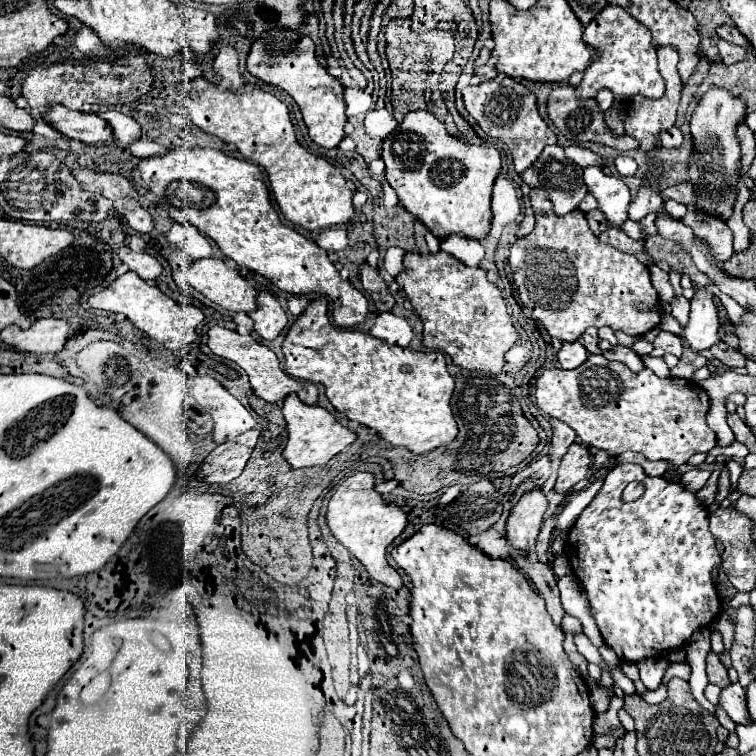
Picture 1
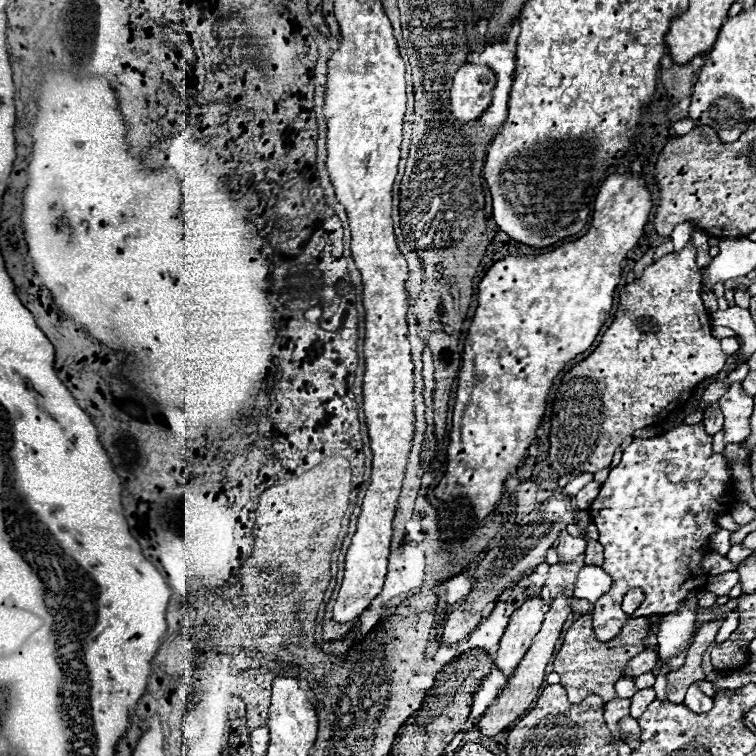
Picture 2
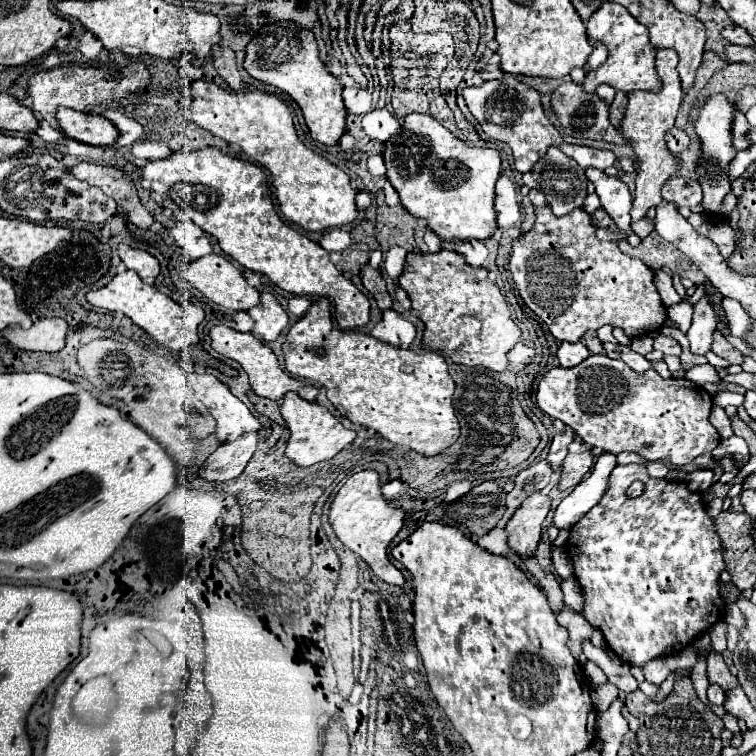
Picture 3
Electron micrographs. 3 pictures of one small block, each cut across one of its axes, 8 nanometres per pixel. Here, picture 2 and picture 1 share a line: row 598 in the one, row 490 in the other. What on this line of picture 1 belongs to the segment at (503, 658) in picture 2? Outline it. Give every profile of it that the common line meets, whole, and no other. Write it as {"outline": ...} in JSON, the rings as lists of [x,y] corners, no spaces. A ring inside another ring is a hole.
{"outline":[[[538,488],[526,492],[512,506],[510,516],[506,520],[506,538],[514,548],[528,550],[534,546],[546,508],[548,508],[546,496]]]}

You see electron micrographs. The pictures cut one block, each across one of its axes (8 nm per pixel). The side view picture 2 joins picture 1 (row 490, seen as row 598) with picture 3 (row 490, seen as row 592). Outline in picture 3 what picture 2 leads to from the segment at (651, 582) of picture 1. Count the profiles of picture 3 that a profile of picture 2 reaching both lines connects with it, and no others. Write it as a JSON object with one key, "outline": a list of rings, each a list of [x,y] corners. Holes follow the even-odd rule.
{"outline":[[[628,464],[628,466],[616,466],[608,478],[608,490],[604,492],[604,496],[600,498],[600,502],[596,506],[592,506],[572,528],[570,528],[570,538],[566,542],[566,550],[572,558],[574,564],[574,574],[576,580],[582,586],[582,596],[584,596],[584,618],[594,624],[606,638],[606,644],[616,652],[616,656],[628,664],[634,666],[644,666],[646,662],[678,652],[682,648],[686,648],[700,632],[706,632],[712,624],[716,624],[722,616],[724,616],[724,602],[720,598],[720,572],[724,570],[724,560],[722,560],[722,546],[718,544],[718,536],[714,536],[714,524],[710,524],[710,516],[704,508],[704,500],[698,492],[690,492],[688,486],[684,482],[668,482],[664,478],[650,478],[646,472],[644,464]],[[640,480],[646,490],[640,498],[628,498],[626,490],[628,486]]]}

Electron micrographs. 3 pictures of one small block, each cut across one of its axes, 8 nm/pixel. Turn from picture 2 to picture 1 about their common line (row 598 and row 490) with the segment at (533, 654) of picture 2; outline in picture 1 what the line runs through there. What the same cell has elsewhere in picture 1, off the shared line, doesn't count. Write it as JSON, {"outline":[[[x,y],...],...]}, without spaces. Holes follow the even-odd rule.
{"outline":[[[574,442],[560,460],[554,490],[562,494],[570,492],[576,484],[580,484],[588,476],[590,464],[592,464],[592,456],[588,452],[588,446],[582,442]]]}

